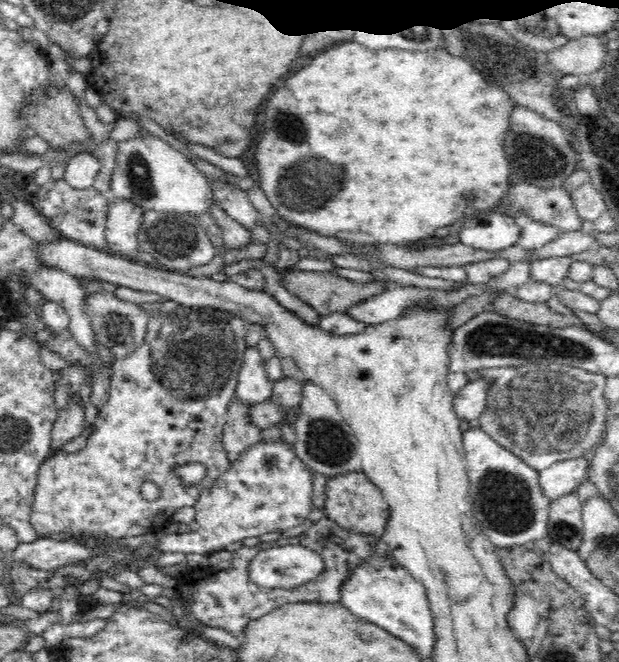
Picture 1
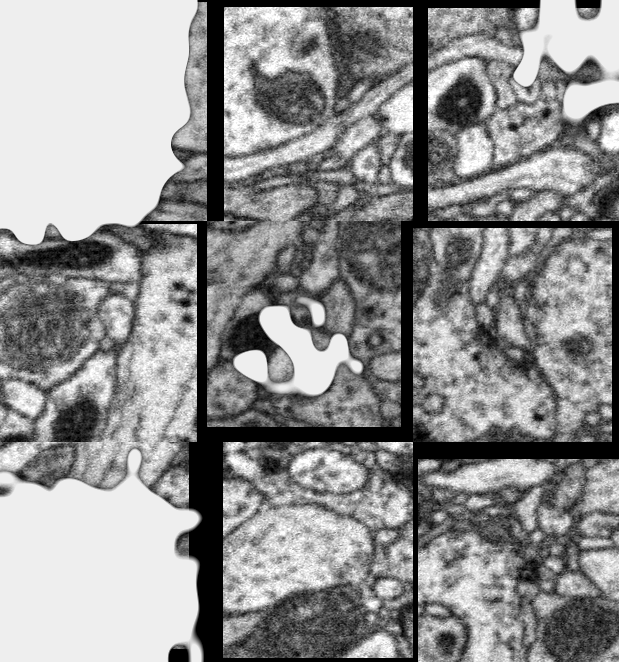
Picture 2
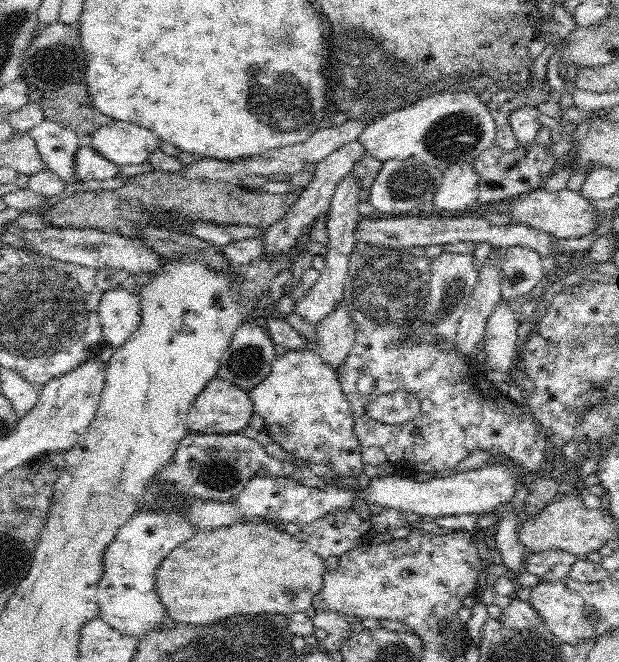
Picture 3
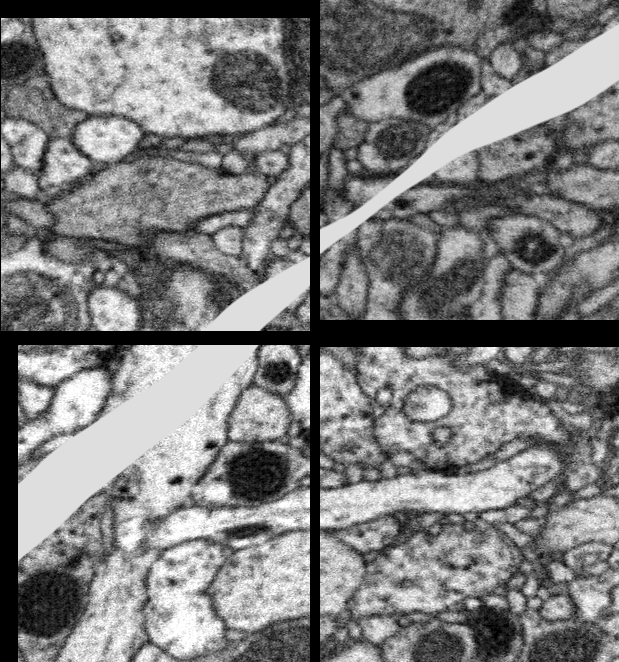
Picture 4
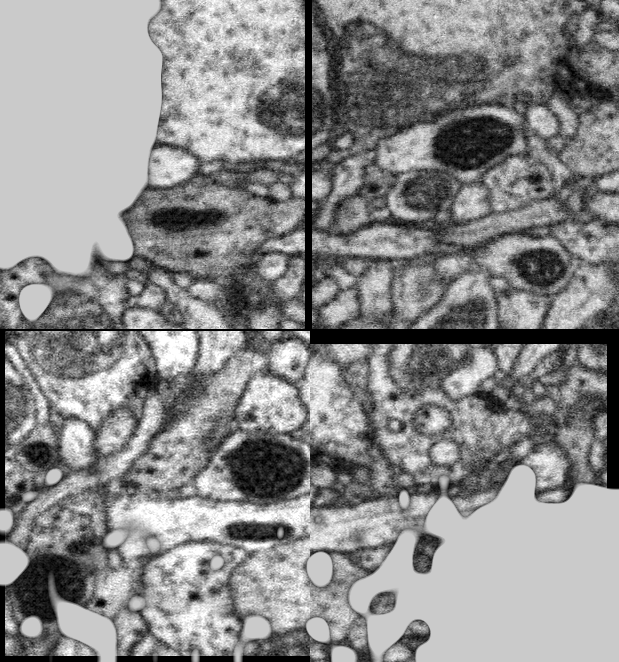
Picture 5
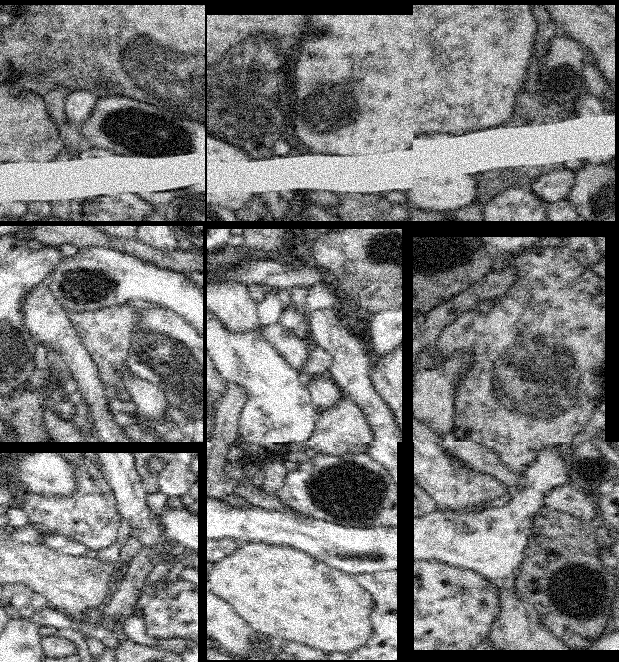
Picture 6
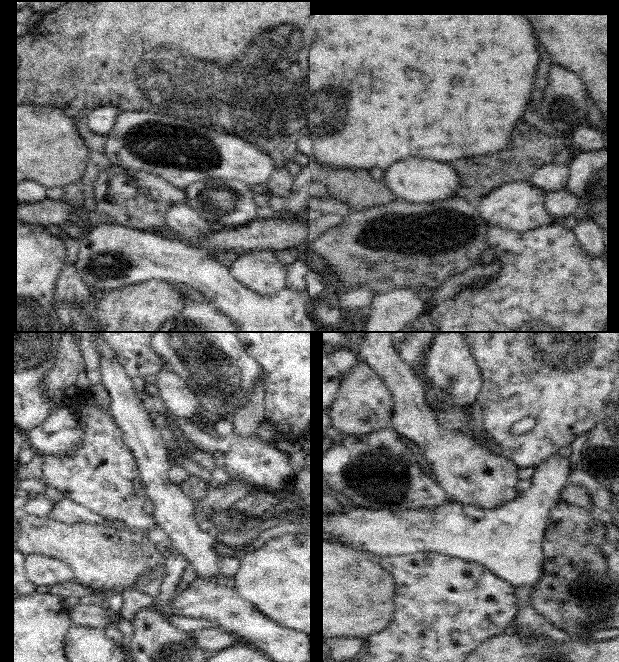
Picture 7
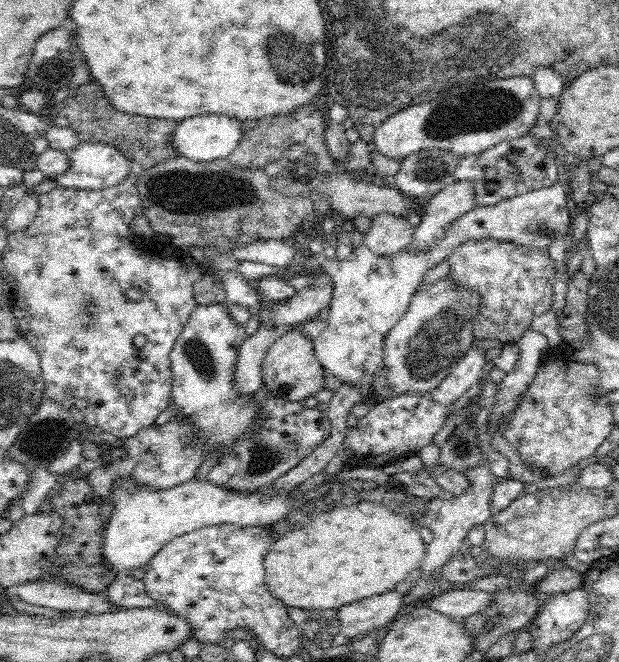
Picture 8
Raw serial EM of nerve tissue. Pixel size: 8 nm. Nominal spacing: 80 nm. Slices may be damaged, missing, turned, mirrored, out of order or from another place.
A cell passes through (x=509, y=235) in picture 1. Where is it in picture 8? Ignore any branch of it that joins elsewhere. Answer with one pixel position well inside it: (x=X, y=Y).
(x=206, y=138)

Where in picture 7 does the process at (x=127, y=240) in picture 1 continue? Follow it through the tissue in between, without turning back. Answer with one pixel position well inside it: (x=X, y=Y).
(x=188, y=225)

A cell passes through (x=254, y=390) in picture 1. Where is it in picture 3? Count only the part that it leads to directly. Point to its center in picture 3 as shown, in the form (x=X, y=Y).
(x=322, y=299)

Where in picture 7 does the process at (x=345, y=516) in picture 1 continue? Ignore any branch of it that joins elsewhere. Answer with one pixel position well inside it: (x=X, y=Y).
(x=362, y=404)

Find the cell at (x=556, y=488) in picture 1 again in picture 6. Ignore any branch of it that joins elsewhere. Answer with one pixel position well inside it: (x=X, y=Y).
(x=491, y=541)

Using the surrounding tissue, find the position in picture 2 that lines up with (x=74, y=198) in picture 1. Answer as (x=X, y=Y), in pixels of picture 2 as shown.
(x=530, y=113)

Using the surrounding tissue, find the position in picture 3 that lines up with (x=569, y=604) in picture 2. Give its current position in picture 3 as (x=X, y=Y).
(x=521, y=633)

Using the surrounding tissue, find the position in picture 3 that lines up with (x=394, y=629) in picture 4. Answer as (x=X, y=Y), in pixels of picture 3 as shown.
(x=353, y=634)

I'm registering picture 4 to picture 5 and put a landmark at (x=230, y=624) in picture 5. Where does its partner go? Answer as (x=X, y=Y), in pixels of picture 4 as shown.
(x=217, y=624)

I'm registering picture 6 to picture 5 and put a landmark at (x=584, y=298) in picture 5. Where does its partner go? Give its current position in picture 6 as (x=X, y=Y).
(x=33, y=318)

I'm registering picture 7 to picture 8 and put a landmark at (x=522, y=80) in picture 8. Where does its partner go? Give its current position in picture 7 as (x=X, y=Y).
(x=127, y=114)

